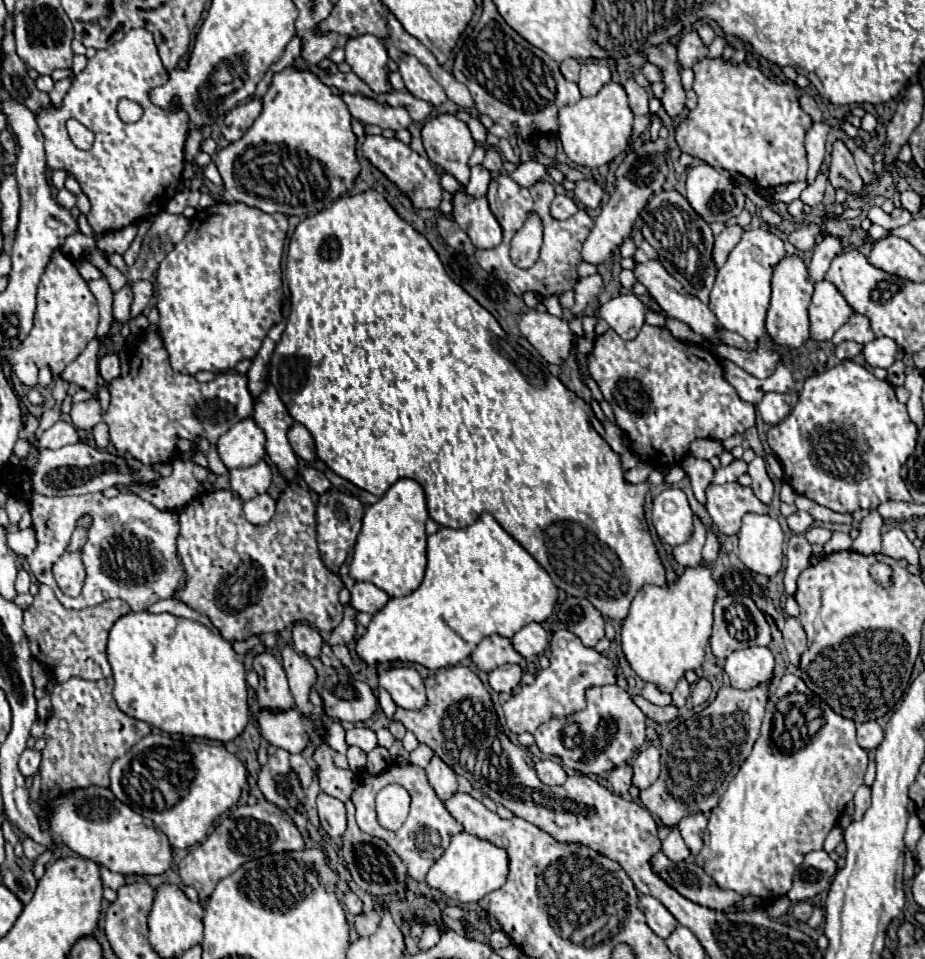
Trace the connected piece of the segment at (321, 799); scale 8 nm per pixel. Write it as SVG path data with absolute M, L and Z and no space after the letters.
M321 793L317 797L317 809L319 809L319 819L321 819L321 825L325 827L325 831L329 833L329 837L341 837L347 829L347 813L345 813L345 805L327 795L327 793Z

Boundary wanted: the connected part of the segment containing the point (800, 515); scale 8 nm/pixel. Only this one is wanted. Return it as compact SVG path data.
M797 511L797 513L787 517L787 523L789 523L793 533L805 533L805 531L809 531L813 527L815 519L807 511Z

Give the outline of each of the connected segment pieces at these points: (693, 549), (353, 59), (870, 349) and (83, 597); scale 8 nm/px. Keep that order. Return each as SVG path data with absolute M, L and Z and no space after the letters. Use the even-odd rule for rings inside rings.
M695 515L693 537L691 537L687 543L683 543L683 545L673 547L673 557L675 557L675 561L677 561L679 565L683 565L683 567L697 565L699 559L701 559L703 545L705 545L705 527L703 527L701 519Z
M373 35L349 39L345 45L345 63L371 87L373 93L389 93L393 89L389 83L387 59L383 41Z
M877 337L871 343L867 343L863 349L865 361L871 367L883 367L883 369L893 365L893 361L897 359L897 353L899 353L899 347L889 337Z
M11 457L11 469L1 475L1 481L13 489L13 493L25 499L31 507L33 515L33 529L37 533L37 547L27 557L31 571L35 573L39 583L49 585L57 599L67 609L83 609L99 605L107 599L123 599L129 603L133 611L145 611L151 603L159 599L173 597L175 589L179 589L185 581L181 563L177 559L175 539L179 533L177 513L175 511L159 511L135 493L121 491L117 497L107 499L103 493L87 493L75 497L41 497L31 491L31 483L27 473L17 473L15 467L17 459ZM89 513L93 523L89 526L88 540L83 547L83 563L85 563L85 585L83 593L75 599L65 597L53 579L51 567L63 555L70 543L71 535L76 523L81 517Z

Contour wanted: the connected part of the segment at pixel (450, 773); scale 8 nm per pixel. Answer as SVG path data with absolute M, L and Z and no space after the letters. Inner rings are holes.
M433 755L433 759L425 767L425 773L427 773L429 785L435 789L439 799L449 799L457 791L455 771L449 765L443 765L443 761L439 761L439 757Z

